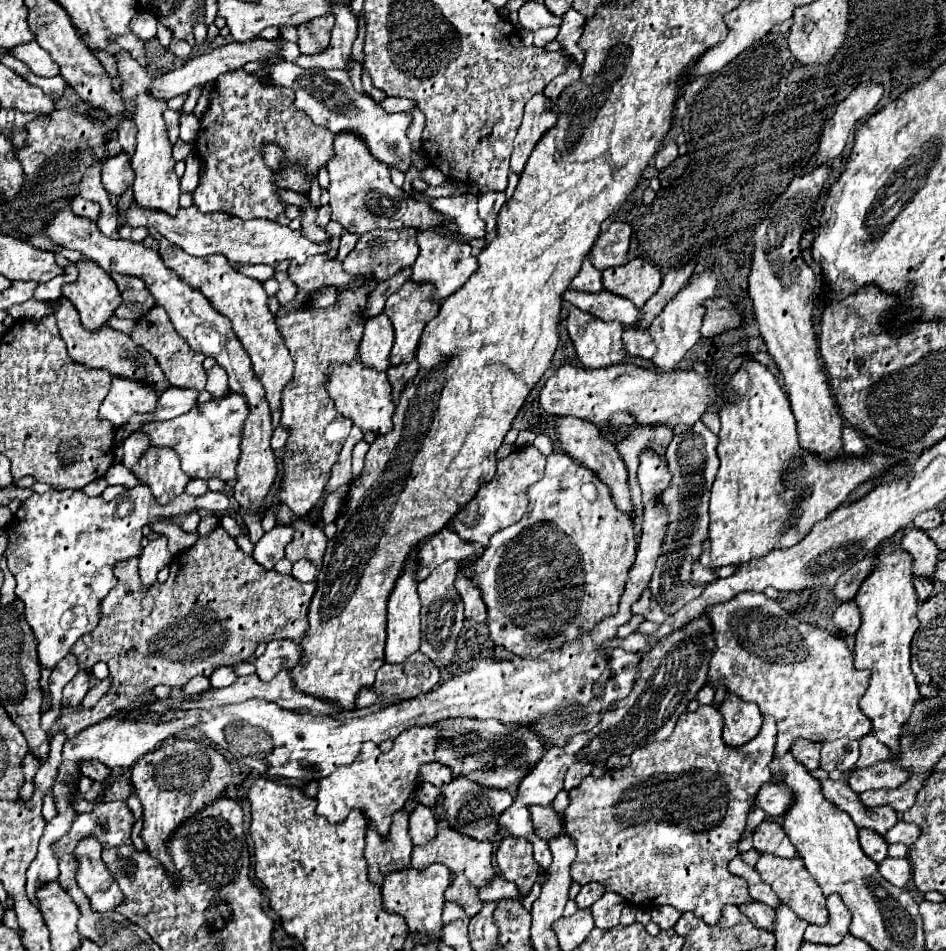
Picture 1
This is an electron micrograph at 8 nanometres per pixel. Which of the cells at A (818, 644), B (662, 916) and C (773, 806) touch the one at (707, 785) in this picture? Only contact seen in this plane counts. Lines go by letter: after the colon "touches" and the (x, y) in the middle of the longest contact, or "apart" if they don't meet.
A: touches (776, 731)
B: touches (668, 905)
C: touches (757, 790)

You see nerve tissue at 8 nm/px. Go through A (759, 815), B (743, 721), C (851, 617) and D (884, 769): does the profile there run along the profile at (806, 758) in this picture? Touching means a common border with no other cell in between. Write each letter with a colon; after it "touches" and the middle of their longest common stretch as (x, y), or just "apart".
A: apart
B: apart
C: apart
D: apart

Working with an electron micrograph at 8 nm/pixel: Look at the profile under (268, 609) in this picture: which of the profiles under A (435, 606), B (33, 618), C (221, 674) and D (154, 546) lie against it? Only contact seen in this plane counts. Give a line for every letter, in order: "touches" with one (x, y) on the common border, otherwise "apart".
A: apart
B: touches (102, 601)
C: touches (220, 667)
D: touches (140, 578)

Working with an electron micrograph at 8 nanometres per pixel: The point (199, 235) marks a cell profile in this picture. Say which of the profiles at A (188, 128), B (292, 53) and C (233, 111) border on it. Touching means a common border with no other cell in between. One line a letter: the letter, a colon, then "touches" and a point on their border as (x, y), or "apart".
A: apart
B: apart
C: touches (218, 211)

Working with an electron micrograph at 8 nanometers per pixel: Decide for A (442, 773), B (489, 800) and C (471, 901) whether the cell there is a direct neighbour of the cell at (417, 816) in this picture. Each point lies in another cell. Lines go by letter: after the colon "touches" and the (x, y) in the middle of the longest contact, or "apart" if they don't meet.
A: apart
B: touches (427, 804)
C: touches (433, 833)

